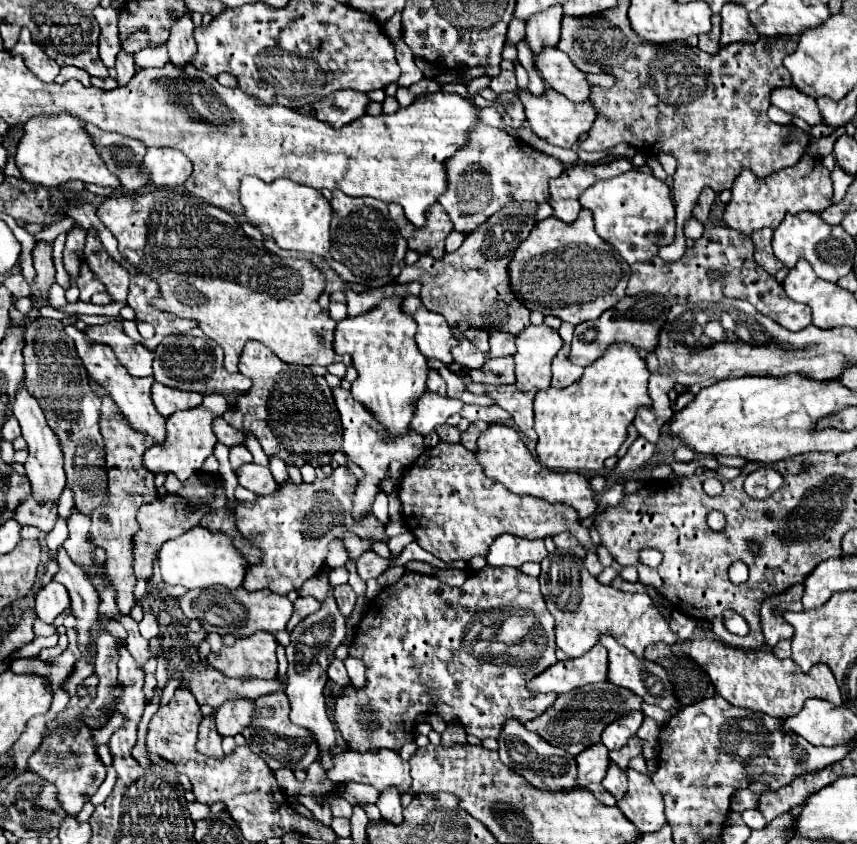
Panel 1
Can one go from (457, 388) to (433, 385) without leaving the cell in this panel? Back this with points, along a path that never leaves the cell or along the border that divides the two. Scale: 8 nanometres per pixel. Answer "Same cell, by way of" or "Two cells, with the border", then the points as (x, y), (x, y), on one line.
Two cells, with the border (431, 370), (437, 371), (438, 375), (440, 375), (440, 377), (444, 379), (447, 385), (448, 395)

